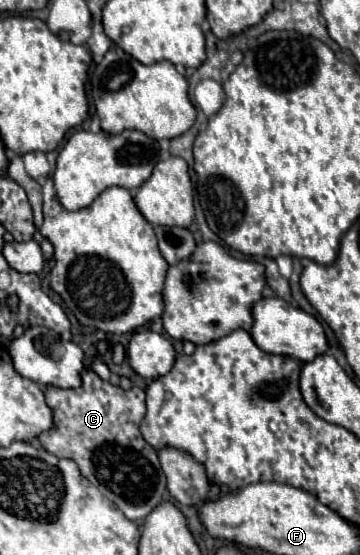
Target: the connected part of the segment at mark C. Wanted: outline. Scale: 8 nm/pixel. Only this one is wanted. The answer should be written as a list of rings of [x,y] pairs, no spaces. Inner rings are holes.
[[[82,371],[82,385],[76,389],[44,387],[46,405],[52,409],[54,427],[38,435],[40,445],[56,457],[76,461],[82,475],[114,501],[128,519],[138,521],[162,501],[166,477],[158,463],[158,453],[140,435],[140,421],[146,411],[146,395],[140,387],[124,391],[102,381],[94,371]]]

